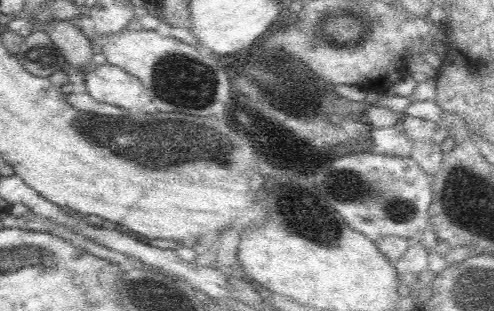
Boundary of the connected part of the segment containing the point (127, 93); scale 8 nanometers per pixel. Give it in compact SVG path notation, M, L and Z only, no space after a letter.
M104 62L100 66L88 68L84 74L88 94L94 96L96 102L110 104L114 108L120 106L124 110L134 106L142 108L148 102L148 92L144 90L144 84L118 66Z

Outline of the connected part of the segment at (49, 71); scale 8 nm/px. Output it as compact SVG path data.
M32 30L32 34L22 40L18 50L18 60L30 74L42 76L42 78L48 78L58 70L68 68L68 62L62 56L62 50L52 42L46 30Z

